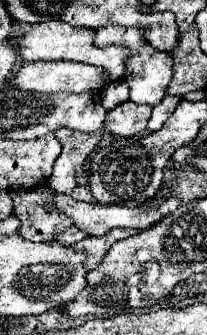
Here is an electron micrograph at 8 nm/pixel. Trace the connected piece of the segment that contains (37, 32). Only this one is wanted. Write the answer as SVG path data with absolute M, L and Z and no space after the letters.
M49 20L43 24L33 24L31 30L21 38L19 54L25 62L37 62L37 60L73 60L73 62L85 62L93 66L103 66L107 68L111 80L123 78L125 72L125 58L127 50L123 46L107 46L107 48L97 48L95 42L95 32L89 28L77 28L71 24L65 24L61 20Z

